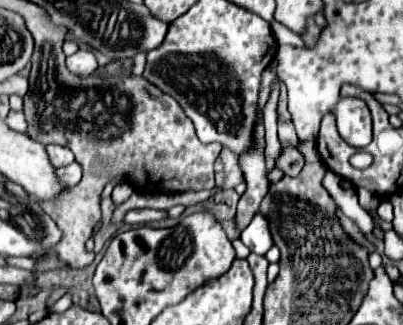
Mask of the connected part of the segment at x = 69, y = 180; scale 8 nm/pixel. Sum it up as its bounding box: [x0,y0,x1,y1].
[55,163,81,185]

